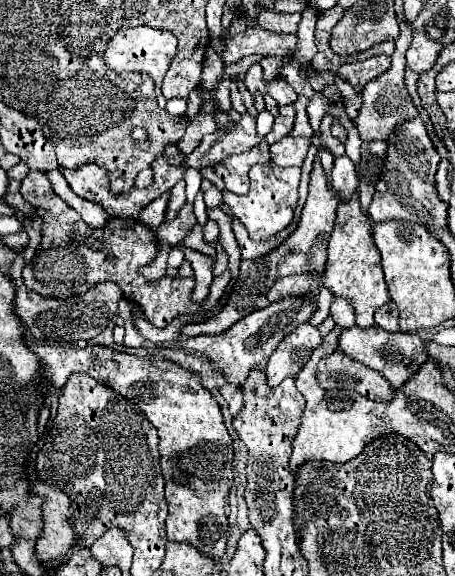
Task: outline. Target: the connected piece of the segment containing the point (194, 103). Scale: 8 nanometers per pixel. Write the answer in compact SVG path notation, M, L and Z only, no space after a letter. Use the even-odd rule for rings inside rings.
M193 90L193 92L189 94L189 110L185 112L185 116L187 116L189 120L193 120L193 118L195 118L195 114L199 112L199 108L201 108L201 98L199 98L199 90Z

